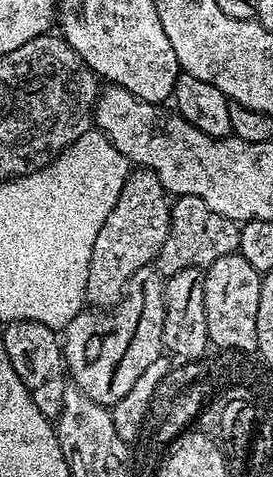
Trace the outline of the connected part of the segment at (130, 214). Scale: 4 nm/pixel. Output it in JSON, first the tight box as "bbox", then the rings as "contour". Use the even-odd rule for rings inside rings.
{"bbox":[86,169,171,307],"contour":[[[145,169],[130,171],[112,213],[108,214],[108,221],[104,221],[100,233],[96,233],[96,245],[92,245],[86,296],[93,306],[111,307],[117,304],[125,294],[132,273],[149,266],[157,258],[158,250],[170,232],[171,206],[168,193],[160,185],[156,173]]]}

